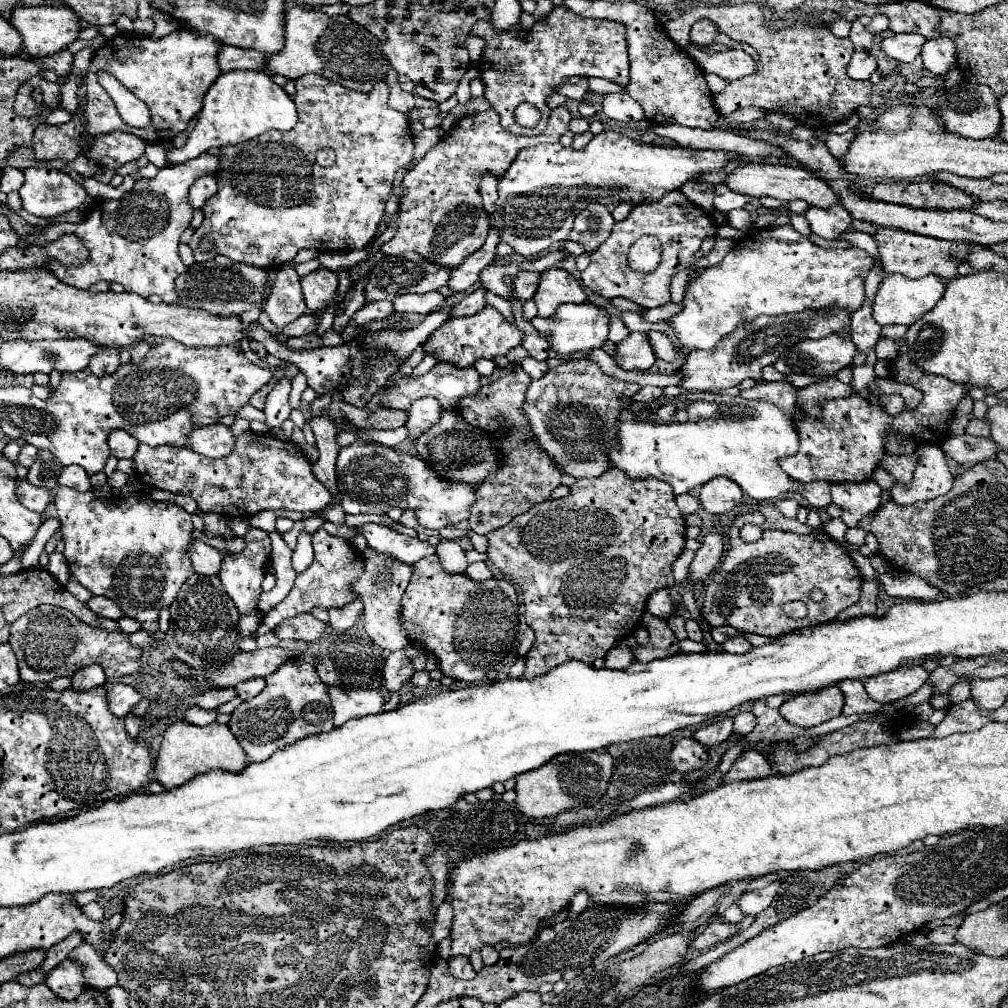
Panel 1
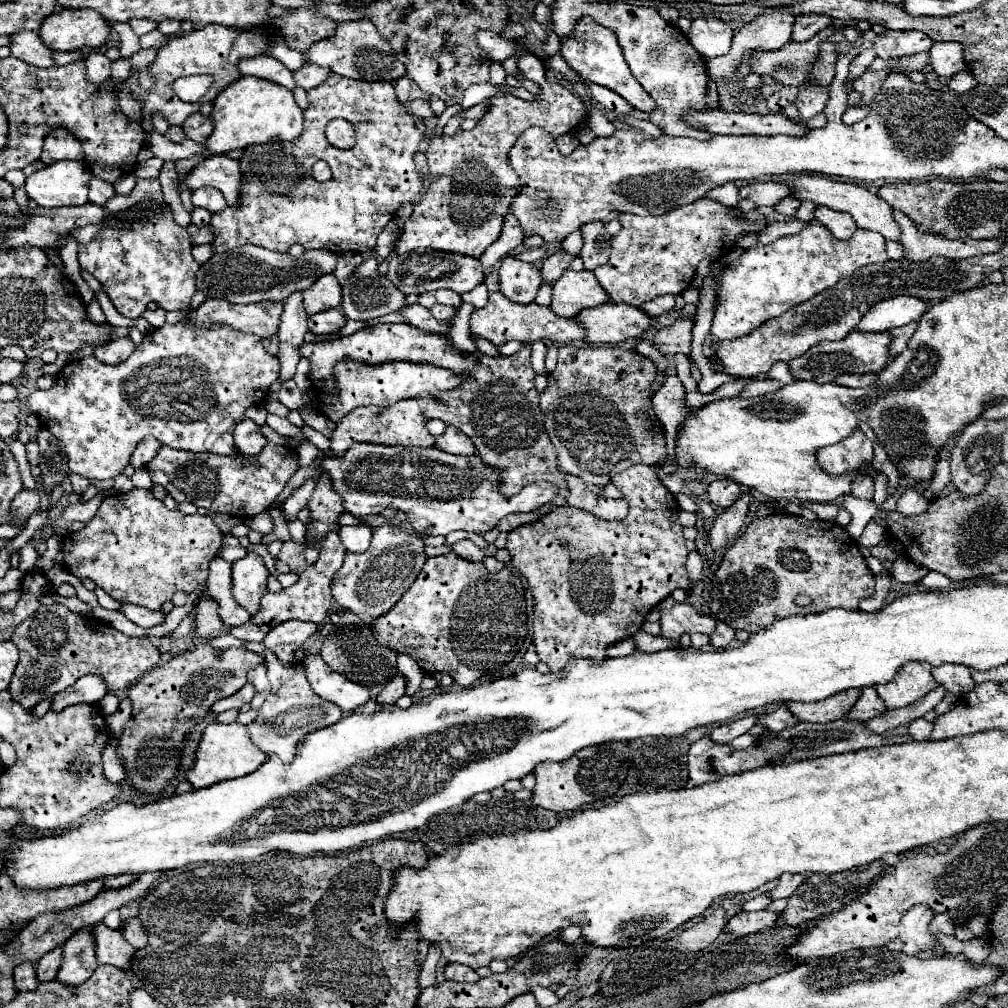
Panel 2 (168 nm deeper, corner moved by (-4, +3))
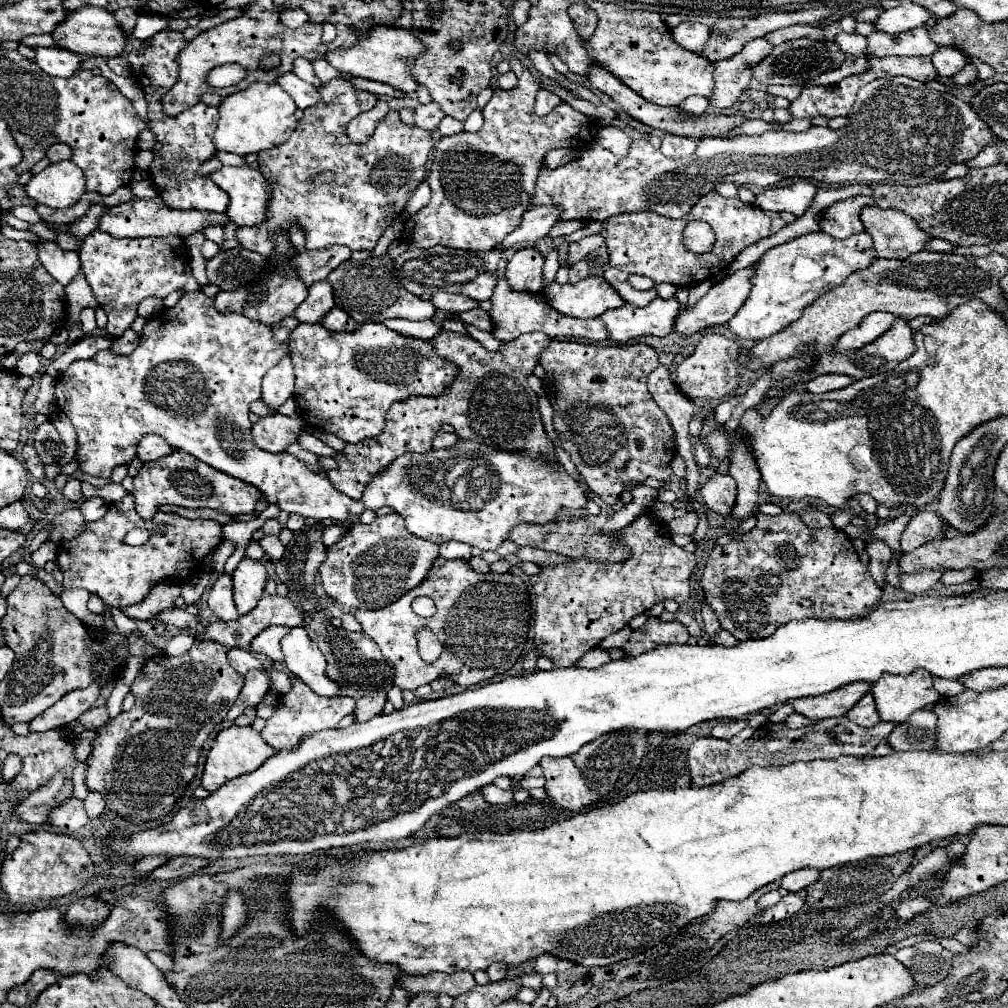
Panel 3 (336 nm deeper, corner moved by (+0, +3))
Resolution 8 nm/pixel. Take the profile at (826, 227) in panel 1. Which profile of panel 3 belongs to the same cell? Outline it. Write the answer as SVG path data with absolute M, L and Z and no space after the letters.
M856 196L832 204L824 210L824 216L820 218L820 230L840 240L864 232L864 226L860 222L860 208L868 204L874 204L870 196Z

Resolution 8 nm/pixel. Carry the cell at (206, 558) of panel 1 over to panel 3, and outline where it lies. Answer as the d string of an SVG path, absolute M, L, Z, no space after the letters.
M220 574L208 592L208 608L218 620L238 620L238 612L232 600L232 576Z

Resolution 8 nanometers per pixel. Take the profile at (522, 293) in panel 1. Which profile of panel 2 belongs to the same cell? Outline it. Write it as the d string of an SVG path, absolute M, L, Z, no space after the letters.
M558 250L554 252L552 256L548 256L544 260L544 264L540 266L540 274L542 274L542 280L548 280L548 282L556 282L564 270L570 266L570 262L574 260L576 256L574 254L568 254L564 250Z

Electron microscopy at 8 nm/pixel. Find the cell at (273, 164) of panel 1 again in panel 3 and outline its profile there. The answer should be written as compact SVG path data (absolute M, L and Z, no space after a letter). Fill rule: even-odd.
M342 76L332 78L318 92L318 104L304 110L288 142L258 154L258 170L270 182L272 196L262 224L236 228L236 238L246 250L262 256L274 254L274 236L288 234L292 224L304 230L308 250L324 250L334 244L348 246L350 250L372 250L426 176L426 162L434 148L430 132L402 124L400 114L390 110L376 126L376 134L372 134L368 144L352 144L346 126L352 116L376 104L376 94L356 90ZM322 170L334 172L336 180L314 186L310 178Z

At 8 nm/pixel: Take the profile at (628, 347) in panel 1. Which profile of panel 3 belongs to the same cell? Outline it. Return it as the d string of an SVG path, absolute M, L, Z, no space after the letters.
M744 268L716 282L704 298L676 316L674 332L680 336L692 336L704 328L726 324L748 298L750 276L750 268Z

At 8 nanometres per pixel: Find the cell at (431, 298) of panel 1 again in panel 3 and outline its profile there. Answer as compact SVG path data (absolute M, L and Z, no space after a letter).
M436 292L430 300L438 310L444 310L446 314L450 312L464 312L464 310L472 310L478 308L478 302L460 294L448 294L448 292Z

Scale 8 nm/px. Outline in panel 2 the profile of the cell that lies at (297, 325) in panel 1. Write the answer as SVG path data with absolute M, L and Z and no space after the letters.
M332 308L318 312L316 316L308 316L308 328L314 334L334 334L346 324L346 316L342 308Z

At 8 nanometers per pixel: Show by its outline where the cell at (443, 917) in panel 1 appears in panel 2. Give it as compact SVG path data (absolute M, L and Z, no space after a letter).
M430 948L428 958L426 958L426 962L424 962L422 970L420 970L420 982L418 982L420 990L424 990L424 988L428 988L428 986L434 984L434 978L436 978L436 964L438 964L438 960L440 960L440 952L436 952L436 948Z

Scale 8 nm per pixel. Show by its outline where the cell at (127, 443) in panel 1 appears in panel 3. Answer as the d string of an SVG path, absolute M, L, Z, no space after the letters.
M156 434L144 436L144 438L140 440L140 444L138 444L138 458L140 458L142 462L158 460L158 458L170 454L170 452L172 452L172 446L168 446L168 444L164 442L164 438L160 438L160 436L156 436Z

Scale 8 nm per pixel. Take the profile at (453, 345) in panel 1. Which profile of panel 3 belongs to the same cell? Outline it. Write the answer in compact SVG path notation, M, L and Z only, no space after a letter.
M498 280L494 294L490 298L492 308L490 308L490 320L492 320L492 334L500 342L512 342L522 334L528 332L544 332L550 338L586 338L590 342L604 342L606 340L606 328L600 322L600 318L592 320L578 320L578 318L568 318L560 316L548 302L538 300L530 292L512 292L506 284L506 280Z

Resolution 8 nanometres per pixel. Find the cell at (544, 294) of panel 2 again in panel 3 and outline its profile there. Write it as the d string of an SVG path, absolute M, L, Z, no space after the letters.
M554 248L554 250L550 250L550 254L546 256L546 262L544 262L544 288L556 280L558 268L560 268L560 262L558 262L558 252Z

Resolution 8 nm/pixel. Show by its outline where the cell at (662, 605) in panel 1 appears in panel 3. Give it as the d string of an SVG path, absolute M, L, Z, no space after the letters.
M650 616L640 630L632 632L630 640L624 644L624 650L628 652L628 656L638 656L664 644L686 644L688 638L690 634L686 632L686 626L682 622L660 622Z

